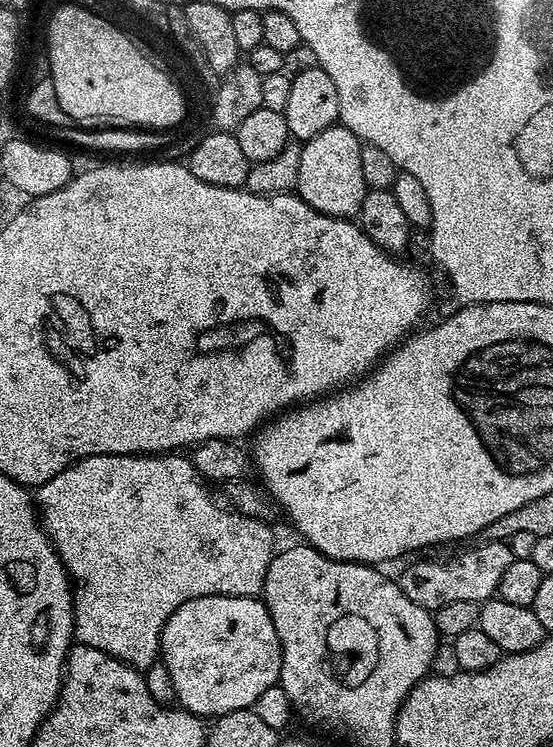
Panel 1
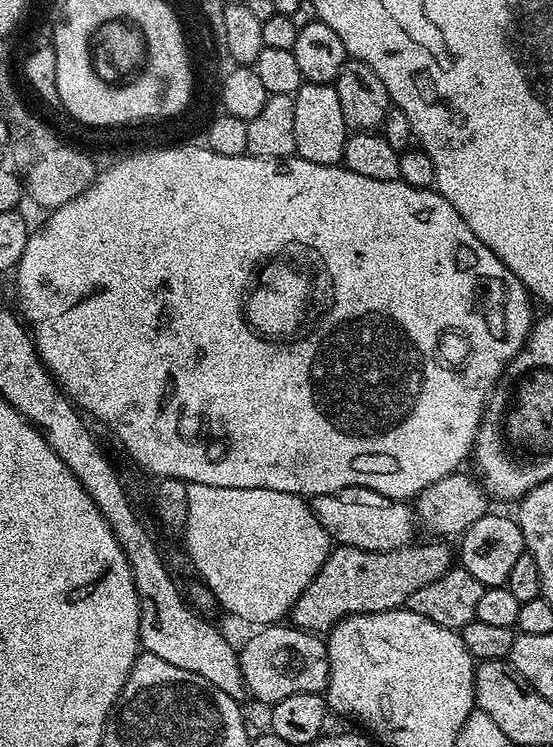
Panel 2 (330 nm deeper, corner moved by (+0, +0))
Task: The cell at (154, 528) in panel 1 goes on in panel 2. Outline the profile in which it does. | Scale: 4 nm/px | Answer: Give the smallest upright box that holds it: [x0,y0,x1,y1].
[182,484,334,626]

